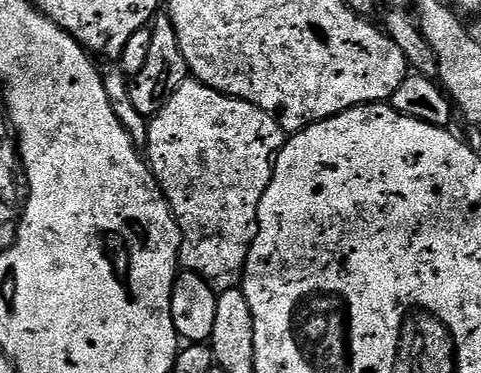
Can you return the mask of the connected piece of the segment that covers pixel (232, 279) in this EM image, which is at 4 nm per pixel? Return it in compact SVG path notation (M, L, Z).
M187 80L184 84L180 84L180 88L176 88L172 100L168 100L168 104L164 104L162 111L149 119L144 154L150 163L150 169L154 171L154 179L160 184L160 188L172 208L174 218L182 233L181 269L190 270L193 274L200 275L205 282L209 282L215 292L236 290L242 285L242 269L246 267L248 252L252 248L254 237L258 234L258 205L272 180L274 159L277 158L278 151L286 143L287 137L287 131L282 129L280 123L256 104L233 98L231 94L222 94L197 80Z

